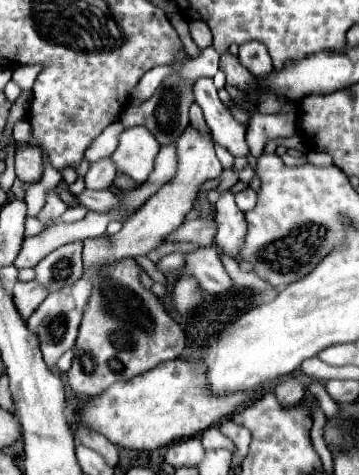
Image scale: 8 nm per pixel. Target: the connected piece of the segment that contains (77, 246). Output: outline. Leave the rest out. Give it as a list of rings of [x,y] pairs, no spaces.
[[[75,241],[49,253],[49,257],[37,263],[35,281],[43,285],[49,293],[61,291],[63,287],[77,283],[83,277],[81,251],[83,251],[83,243]]]

